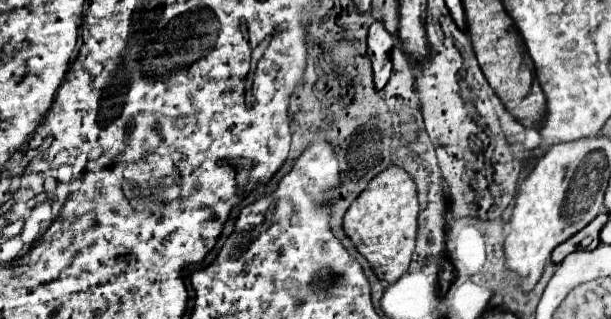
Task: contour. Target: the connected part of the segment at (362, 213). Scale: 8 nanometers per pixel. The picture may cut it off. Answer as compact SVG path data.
M390 165L380 175L376 175L348 207L344 215L344 231L356 249L368 259L374 273L380 279L394 283L408 269L418 231L416 183L406 173L406 169L400 165Z

